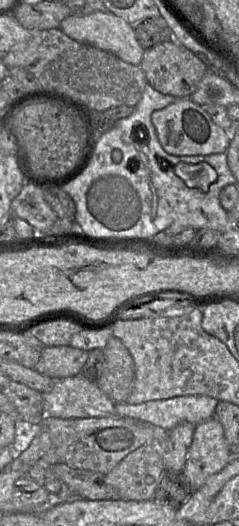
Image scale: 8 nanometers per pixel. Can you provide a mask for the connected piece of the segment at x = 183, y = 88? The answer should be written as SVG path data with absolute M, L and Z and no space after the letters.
M171 41L144 49L140 67L155 90L176 98L190 98L207 72L207 66L194 53Z

